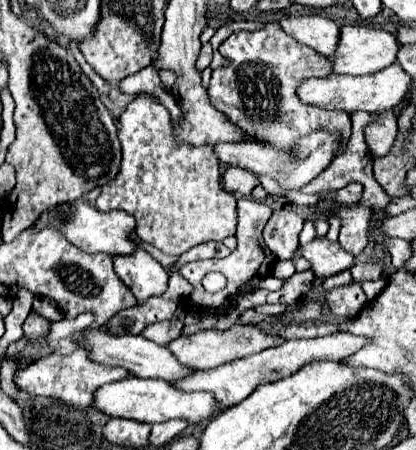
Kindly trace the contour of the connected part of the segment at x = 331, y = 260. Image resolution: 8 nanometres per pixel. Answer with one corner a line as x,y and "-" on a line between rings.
317,236
307,246
299,246
297,254
303,256
311,264
315,276
321,278
329,278
337,272
349,270
353,264
353,256
349,252
345,252
337,242
329,242
321,236

